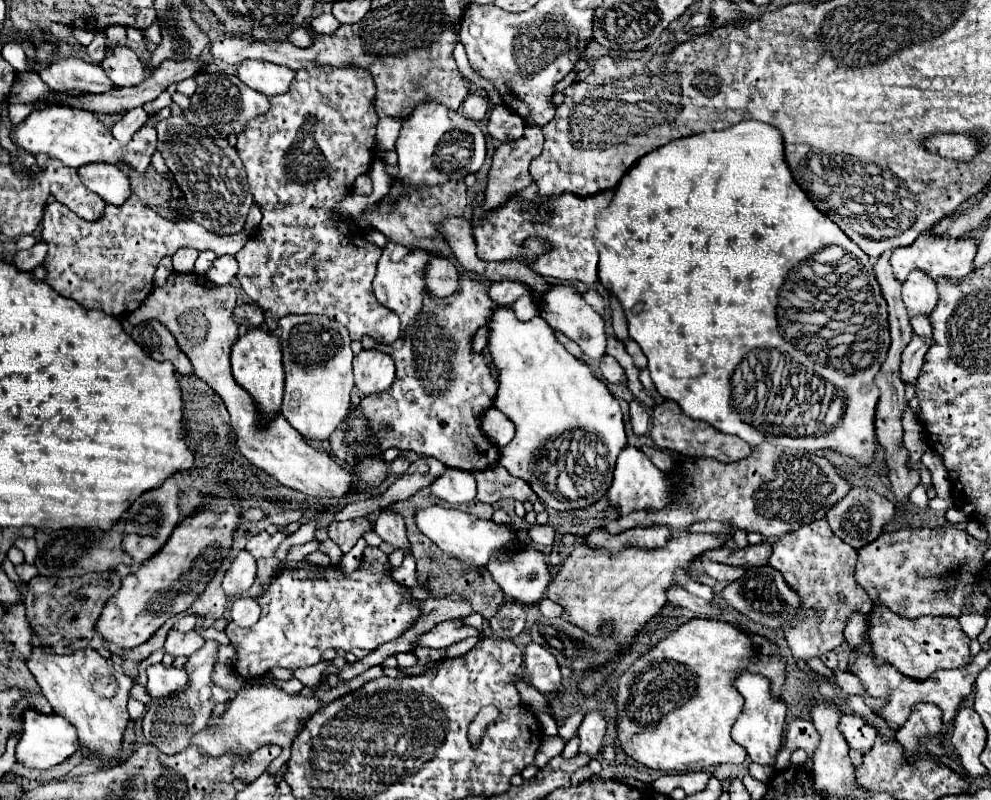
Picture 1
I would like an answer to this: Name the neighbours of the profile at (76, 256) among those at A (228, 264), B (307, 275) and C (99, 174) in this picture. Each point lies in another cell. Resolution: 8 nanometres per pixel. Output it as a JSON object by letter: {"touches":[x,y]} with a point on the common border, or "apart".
{"A":{"touches":[226,254]},"B":{"touches":[243,245]},"C":{"touches":[122,204]}}

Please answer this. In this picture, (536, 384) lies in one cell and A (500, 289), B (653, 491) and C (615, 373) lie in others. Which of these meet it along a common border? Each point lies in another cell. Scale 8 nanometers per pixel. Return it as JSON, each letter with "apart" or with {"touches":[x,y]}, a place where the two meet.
{"A":{"touches":[503,305]},"B":{"touches":[614,468]},"C":{"touches":[603,380]}}

